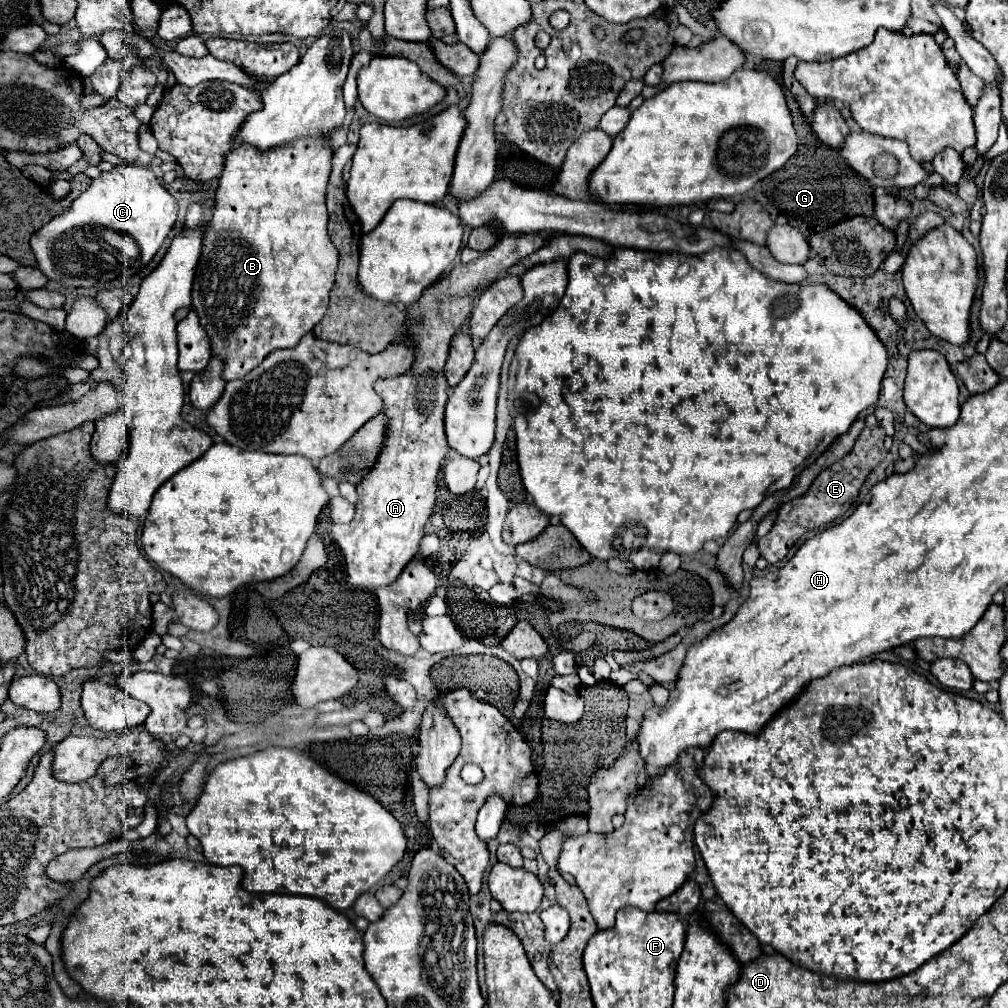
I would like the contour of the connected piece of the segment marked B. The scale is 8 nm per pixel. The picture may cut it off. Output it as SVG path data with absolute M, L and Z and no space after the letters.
M300 139L294 145L284 145L276 147L268 153L260 153L250 145L238 145L238 149L226 153L224 161L224 171L218 179L218 189L214 197L214 211L212 211L212 221L204 233L202 241L202 255L198 261L196 269L196 279L194 279L194 289L192 289L192 307L198 313L200 325L206 329L208 339L210 339L210 349L212 355L224 361L224 371L222 379L224 381L234 381L244 377L248 371L252 371L256 365L262 363L262 359L276 351L276 349L288 349L298 345L298 341L310 333L318 321L324 317L328 309L328 293L334 285L334 273L336 273L336 263L338 263L338 253L336 247L328 239L326 223L328 223L328 213L326 213L326 185L328 177L332 171L332 149L330 149L330 139Z

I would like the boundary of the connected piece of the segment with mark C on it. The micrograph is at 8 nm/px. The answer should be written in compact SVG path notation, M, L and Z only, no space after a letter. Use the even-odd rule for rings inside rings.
M126 163L94 179L66 211L50 219L42 229L38 229L38 233L34 233L30 245L40 271L50 281L70 289L98 287L118 277L136 275L140 269L144 269L174 227L176 215L176 199L160 185L156 175L148 171L148 167ZM106 233L130 237L138 249L138 255L128 259L128 255L108 243Z

